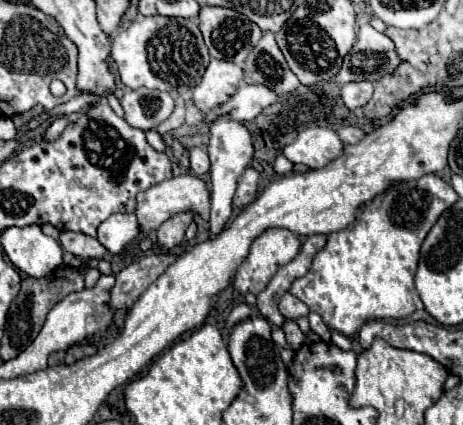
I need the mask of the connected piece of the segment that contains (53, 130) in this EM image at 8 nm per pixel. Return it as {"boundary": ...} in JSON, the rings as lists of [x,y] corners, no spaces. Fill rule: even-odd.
{"boundary":[[[73,113],[73,115],[67,115],[67,117],[59,117],[59,119],[55,119],[55,121],[45,129],[43,139],[47,139],[47,141],[57,139],[57,137],[61,135],[61,131],[65,129],[65,125],[69,125],[69,121],[75,121],[79,115],[81,115],[81,113]]]}

